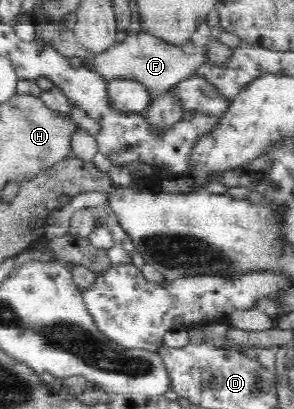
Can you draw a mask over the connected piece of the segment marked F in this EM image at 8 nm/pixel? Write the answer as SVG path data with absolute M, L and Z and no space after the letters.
M139 32L129 33L123 41L113 44L103 52L92 54L90 69L105 82L127 79L139 83L145 87L151 100L154 100L167 92L173 84L191 77L195 68L205 61L204 48L195 47L192 42L177 48L166 45L155 36Z

